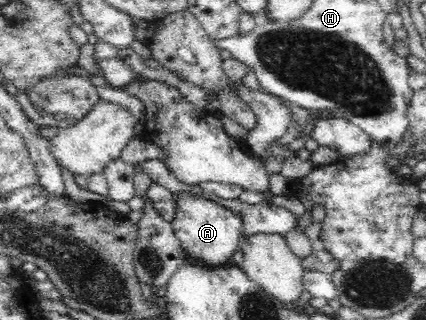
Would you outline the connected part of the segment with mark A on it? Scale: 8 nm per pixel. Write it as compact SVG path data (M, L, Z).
M191 193L174 194L174 202L177 210L175 210L172 223L175 236L180 240L184 257L196 261L196 264L207 264L211 268L214 265L225 265L227 261L232 260L233 254L240 248L242 241L241 217L222 204Z

